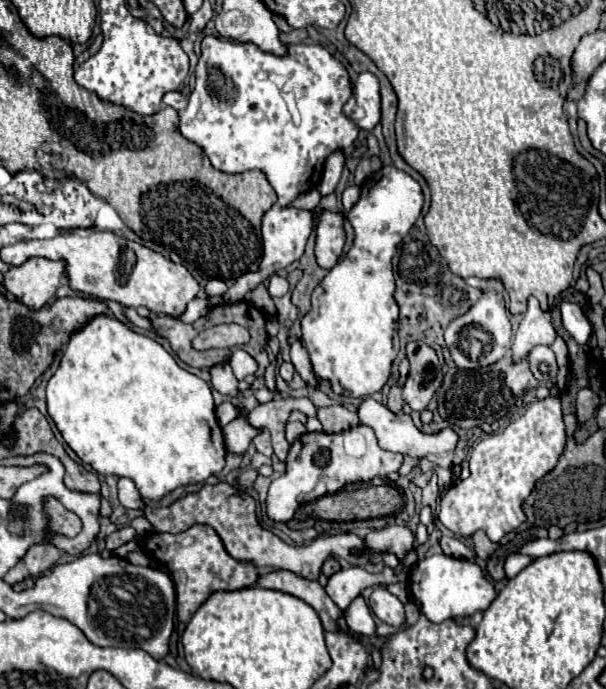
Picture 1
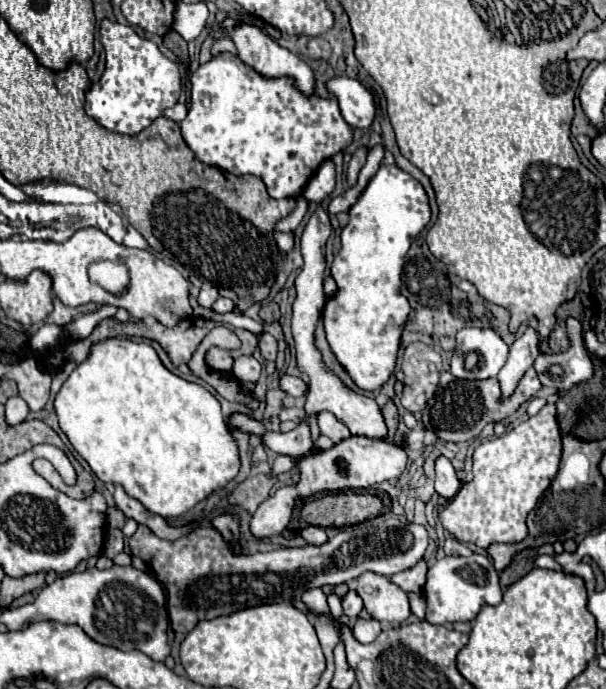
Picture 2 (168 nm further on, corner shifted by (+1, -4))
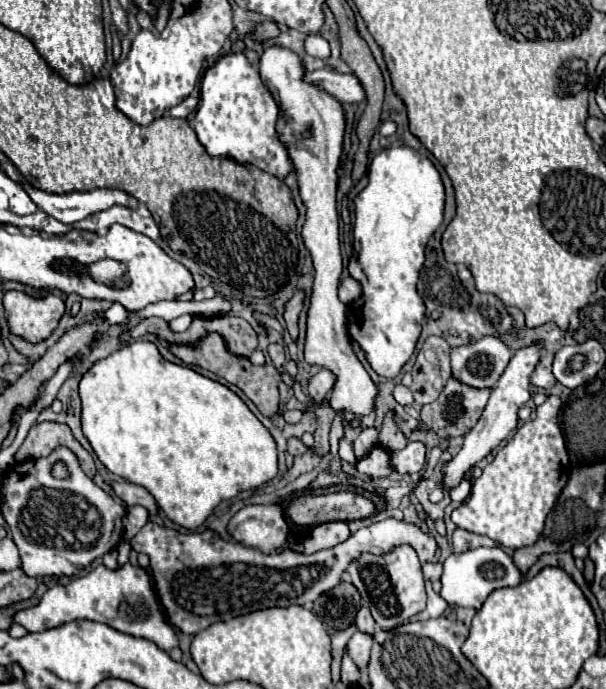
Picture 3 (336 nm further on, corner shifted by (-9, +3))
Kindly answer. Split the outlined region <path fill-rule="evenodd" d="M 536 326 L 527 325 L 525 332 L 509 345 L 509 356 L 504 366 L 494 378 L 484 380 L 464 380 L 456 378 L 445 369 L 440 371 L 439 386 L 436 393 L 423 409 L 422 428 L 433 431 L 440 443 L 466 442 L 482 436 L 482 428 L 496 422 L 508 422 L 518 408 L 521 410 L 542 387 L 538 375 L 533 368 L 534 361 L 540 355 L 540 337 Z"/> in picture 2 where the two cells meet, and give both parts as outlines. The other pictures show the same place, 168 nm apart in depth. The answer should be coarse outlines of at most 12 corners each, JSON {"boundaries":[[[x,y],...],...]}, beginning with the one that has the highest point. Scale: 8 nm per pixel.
{"boundaries":[[[528,324],[509,345],[509,356],[495,376],[504,398],[540,355],[536,326]],[[533,367],[509,398],[496,377],[440,371],[422,428],[466,442],[508,422],[542,387]]]}

